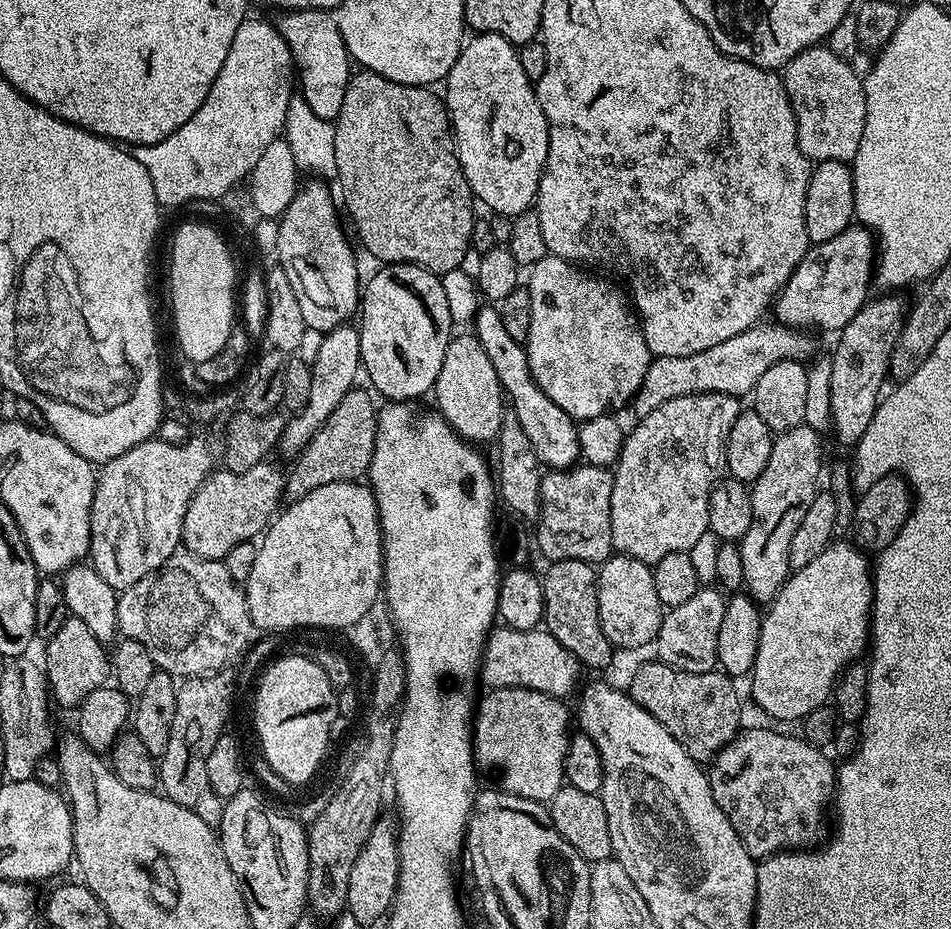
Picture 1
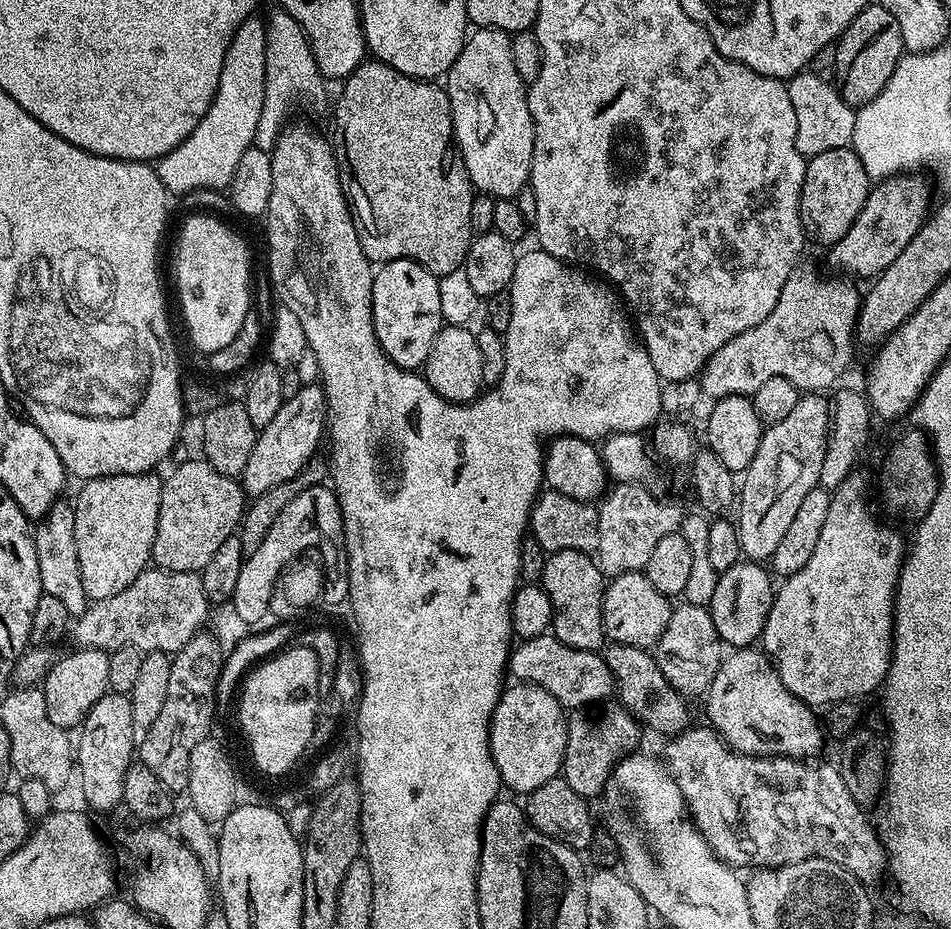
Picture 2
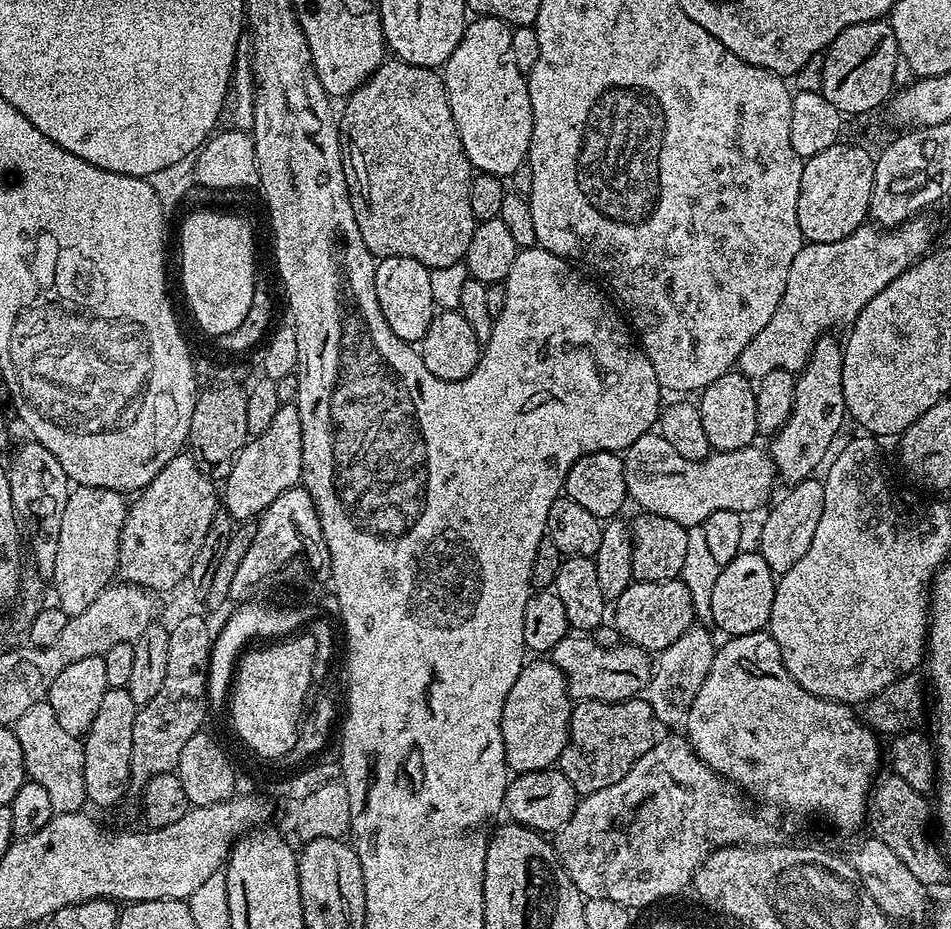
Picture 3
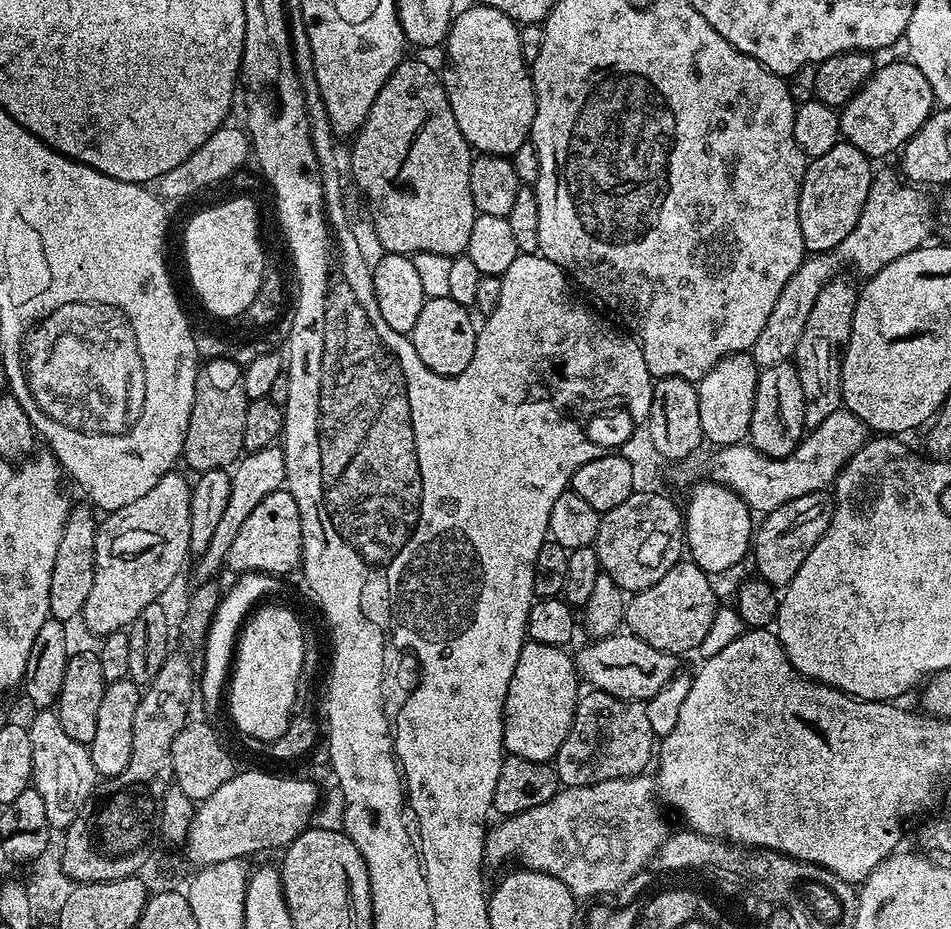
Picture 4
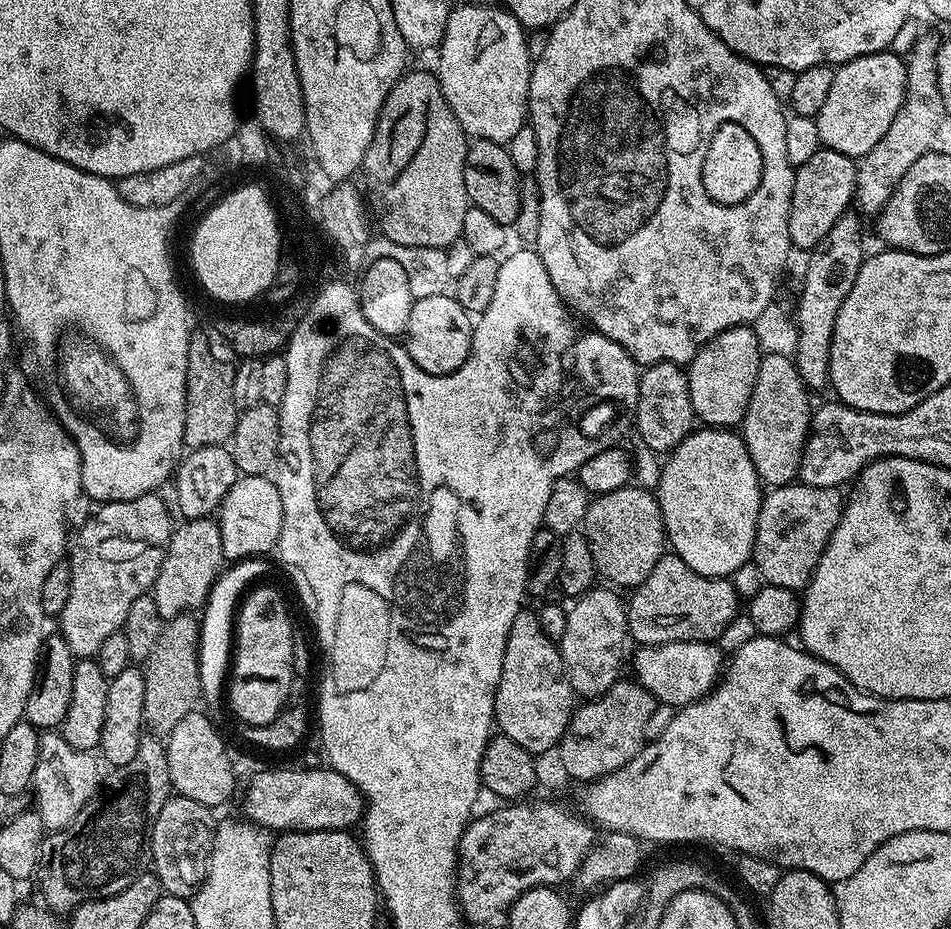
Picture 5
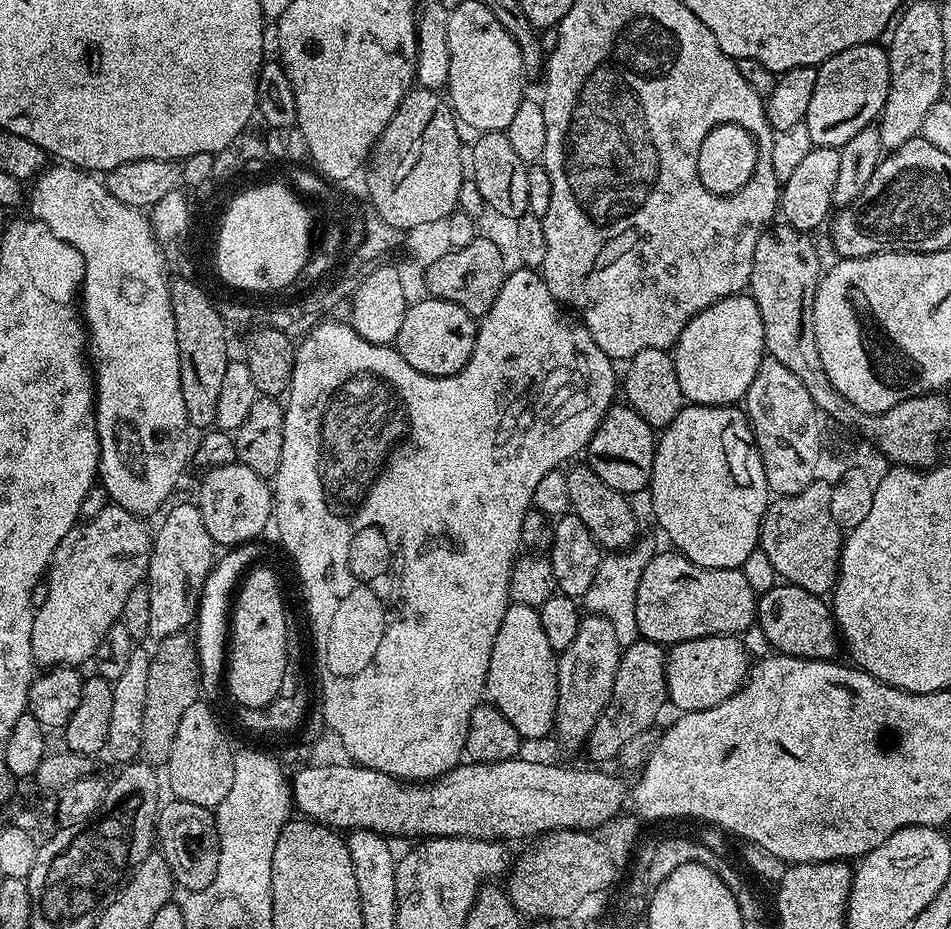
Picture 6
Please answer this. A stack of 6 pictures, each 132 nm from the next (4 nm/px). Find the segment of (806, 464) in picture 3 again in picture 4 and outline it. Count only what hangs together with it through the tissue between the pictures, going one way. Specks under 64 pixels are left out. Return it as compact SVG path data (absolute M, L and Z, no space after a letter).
M844 274L833 276L822 286L818 298L814 298L814 306L810 309L810 316L806 318L806 326L802 326L802 338L798 338L794 363L802 382L804 422L809 429L818 427L825 418L830 418L830 414L834 414L842 406L840 361L844 345L850 338L857 295L857 285L852 285Z

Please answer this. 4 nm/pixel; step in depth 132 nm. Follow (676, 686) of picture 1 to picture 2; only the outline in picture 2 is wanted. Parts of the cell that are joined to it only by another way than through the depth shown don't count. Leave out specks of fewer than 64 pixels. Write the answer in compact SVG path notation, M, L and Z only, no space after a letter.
M609 643L602 655L612 675L615 695L620 695L619 703L645 729L665 732L665 737L671 738L679 736L689 727L689 701L674 686L670 686L670 682L666 682L666 674L662 674L655 655L649 649Z

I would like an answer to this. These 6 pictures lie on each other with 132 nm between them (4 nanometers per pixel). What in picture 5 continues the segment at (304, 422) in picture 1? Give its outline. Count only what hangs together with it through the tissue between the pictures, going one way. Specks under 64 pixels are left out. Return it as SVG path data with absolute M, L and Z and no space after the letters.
M215 519L190 520L181 525L181 528L179 525L172 533L172 541L150 593L154 598L154 606L158 606L158 614L164 621L203 609L212 584L226 564L222 554L222 534Z

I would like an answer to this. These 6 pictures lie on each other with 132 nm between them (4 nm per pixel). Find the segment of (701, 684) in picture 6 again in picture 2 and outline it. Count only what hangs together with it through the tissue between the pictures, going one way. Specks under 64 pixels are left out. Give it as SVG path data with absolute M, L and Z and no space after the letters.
M551 634L517 643L511 649L507 671L513 681L536 684L568 710L599 705L614 692L612 675L600 652L574 650Z

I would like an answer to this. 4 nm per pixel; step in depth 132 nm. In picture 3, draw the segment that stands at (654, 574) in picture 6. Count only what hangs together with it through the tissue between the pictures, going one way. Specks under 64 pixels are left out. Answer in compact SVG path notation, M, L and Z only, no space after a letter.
M683 579L659 580L658 582L646 582L636 580L614 602L616 613L611 613L610 620L615 628L620 632L621 641L634 644L638 648L644 649L649 654L659 654L670 646L670 642L678 642L682 634L686 634L688 628L693 627L696 616L696 604L692 601L692 592L683 584Z

